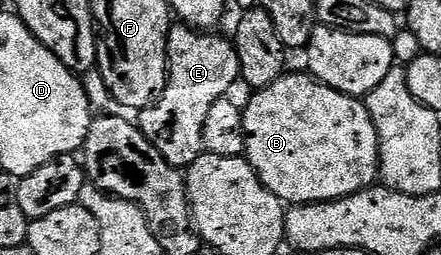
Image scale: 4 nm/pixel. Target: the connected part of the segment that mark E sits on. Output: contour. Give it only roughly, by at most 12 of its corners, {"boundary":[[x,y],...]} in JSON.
{"boundary":[[172,25],[167,83],[137,125],[169,165],[204,153],[205,116],[238,83],[234,45]]}

